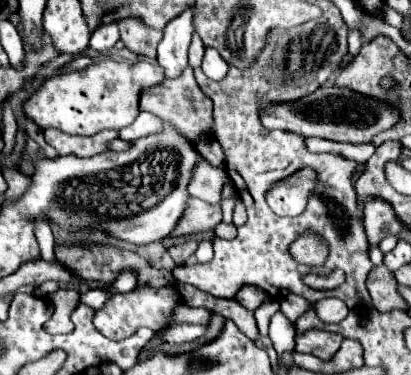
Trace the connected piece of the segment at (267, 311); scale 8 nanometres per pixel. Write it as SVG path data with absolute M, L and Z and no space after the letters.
M267 296L263 300L263 304L257 308L255 312L255 318L257 318L257 326L259 326L259 334L261 334L261 340L267 340L267 328L269 328L269 320L271 316L279 310L279 298L271 298Z

